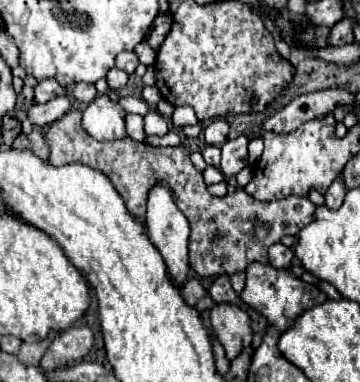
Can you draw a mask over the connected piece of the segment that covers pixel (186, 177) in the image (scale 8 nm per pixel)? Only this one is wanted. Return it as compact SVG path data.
M80 108L56 120L46 132L46 140L50 144L50 164L62 166L68 162L82 162L104 172L124 198L130 214L140 222L144 222L148 190L156 180L166 180L174 190L178 208L190 222L190 266L202 278L214 278L220 274L232 276L238 270L244 272L244 268L252 262L266 264L266 250L272 244L276 244L284 234L298 234L300 228L304 228L314 218L316 206L308 198L288 196L276 202L260 202L248 196L242 188L222 198L210 196L204 176L190 162L190 150L184 144L154 148L146 142L136 142L130 136L100 142L82 128Z

